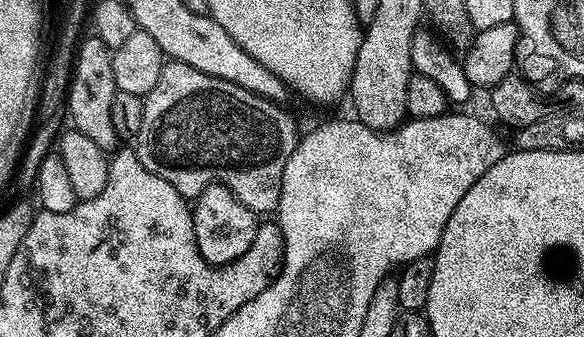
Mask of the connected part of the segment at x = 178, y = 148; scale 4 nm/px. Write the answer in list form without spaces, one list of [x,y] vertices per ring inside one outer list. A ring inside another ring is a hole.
[[[168,59],[161,70],[161,78],[157,78],[157,86],[153,86],[153,90],[149,90],[147,95],[143,97],[141,130],[133,138],[133,147],[135,153],[139,156],[139,160],[145,166],[145,170],[165,178],[165,182],[169,182],[169,186],[176,188],[185,198],[200,196],[210,184],[220,183],[224,184],[229,190],[233,190],[235,197],[245,206],[249,206],[251,212],[256,214],[262,214],[262,212],[274,213],[278,209],[279,199],[281,198],[281,178],[285,174],[285,162],[289,162],[295,145],[301,139],[301,132],[295,129],[294,118],[282,108],[283,106],[282,103],[266,100],[265,97],[245,90],[233,82],[227,82],[225,78],[215,78],[213,74],[205,74],[185,62]]]

